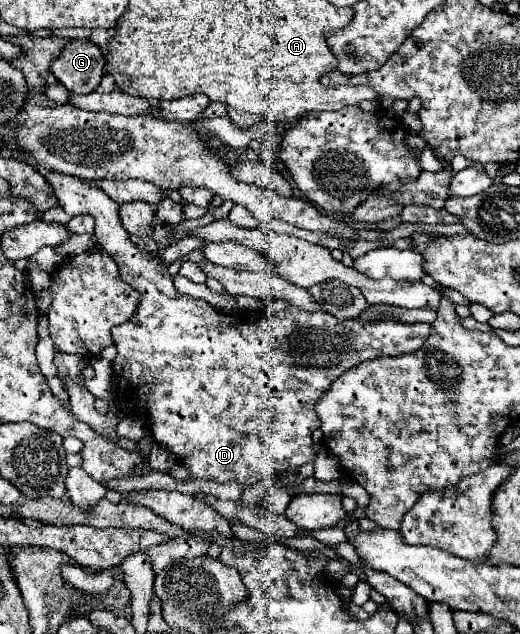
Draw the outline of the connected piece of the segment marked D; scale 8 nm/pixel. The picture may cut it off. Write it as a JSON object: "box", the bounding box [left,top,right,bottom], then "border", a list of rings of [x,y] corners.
{"box":[23,156,429,506],"border":[[[29,156],[23,160],[29,160],[29,164],[49,180],[57,194],[59,206],[69,216],[89,214],[95,218],[95,240],[117,262],[121,278],[141,294],[137,310],[129,322],[111,330],[113,344],[117,348],[111,370],[115,380],[115,398],[121,410],[137,410],[137,414],[147,420],[153,440],[173,452],[191,472],[191,478],[215,480],[221,484],[235,480],[245,486],[239,500],[243,505],[257,506],[285,470],[303,466],[315,458],[311,432],[319,428],[321,422],[317,422],[313,402],[325,394],[333,380],[365,360],[415,352],[429,338],[429,324],[405,324],[395,320],[339,320],[323,310],[309,312],[295,306],[287,306],[281,312],[257,314],[239,310],[223,314],[201,298],[177,292],[167,266],[147,252],[141,252],[131,242],[129,232],[125,232],[117,216],[119,206],[109,202],[101,190],[89,186],[87,180],[45,170]]]}

